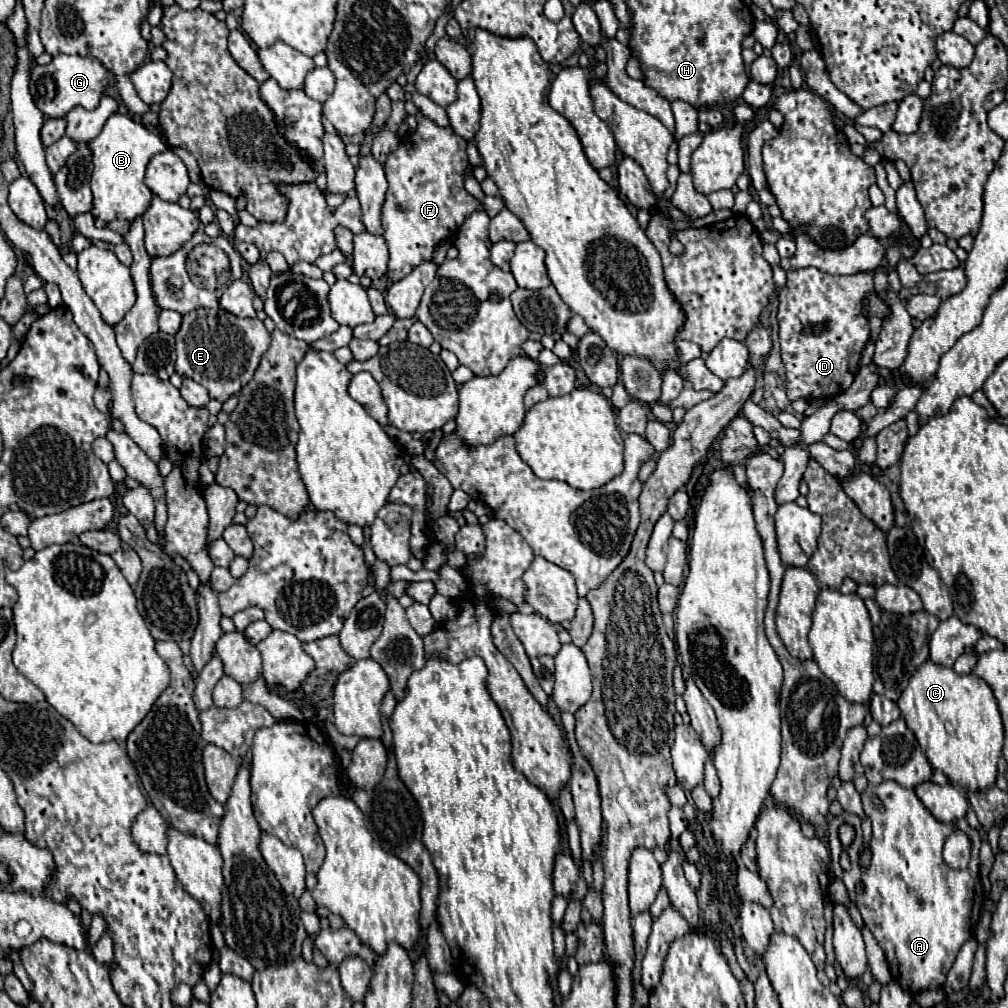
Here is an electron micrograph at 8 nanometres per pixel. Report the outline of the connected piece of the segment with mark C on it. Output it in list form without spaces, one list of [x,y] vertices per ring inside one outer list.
[[[927,661],[917,671],[917,675],[913,675],[909,687],[903,691],[897,705],[933,769],[945,773],[951,783],[963,787],[965,791],[987,791],[995,785],[997,763],[1003,755],[1003,723],[997,709],[997,699],[991,687],[981,677],[973,673],[959,675],[949,667],[937,667],[935,663]]]

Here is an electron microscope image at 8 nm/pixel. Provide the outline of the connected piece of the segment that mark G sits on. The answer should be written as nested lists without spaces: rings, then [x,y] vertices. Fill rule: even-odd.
[[[59,55],[49,65],[35,65],[31,69],[29,91],[33,95],[39,111],[49,119],[65,117],[73,107],[81,105],[85,109],[97,107],[103,89],[109,85],[109,73],[97,63],[97,59],[81,57],[81,55]]]

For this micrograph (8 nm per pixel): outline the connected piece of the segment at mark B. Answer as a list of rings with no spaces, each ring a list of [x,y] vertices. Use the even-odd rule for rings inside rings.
[[[111,115],[103,125],[101,133],[89,141],[93,149],[93,175],[91,175],[91,191],[93,191],[93,207],[91,213],[95,219],[113,221],[127,219],[133,221],[141,217],[151,203],[151,191],[143,183],[145,167],[149,159],[161,151],[167,151],[165,141],[149,131],[145,125],[135,123],[129,115]]]

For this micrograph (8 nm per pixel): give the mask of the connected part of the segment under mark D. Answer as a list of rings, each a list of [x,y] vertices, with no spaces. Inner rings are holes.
[[[815,267],[787,273],[787,287],[779,289],[779,343],[783,363],[787,367],[787,395],[791,401],[805,397],[817,399],[837,395],[851,387],[865,343],[869,341],[869,321],[861,315],[857,299],[873,289],[869,273],[827,275]],[[827,321],[827,331],[821,335],[803,335],[807,323]]]

